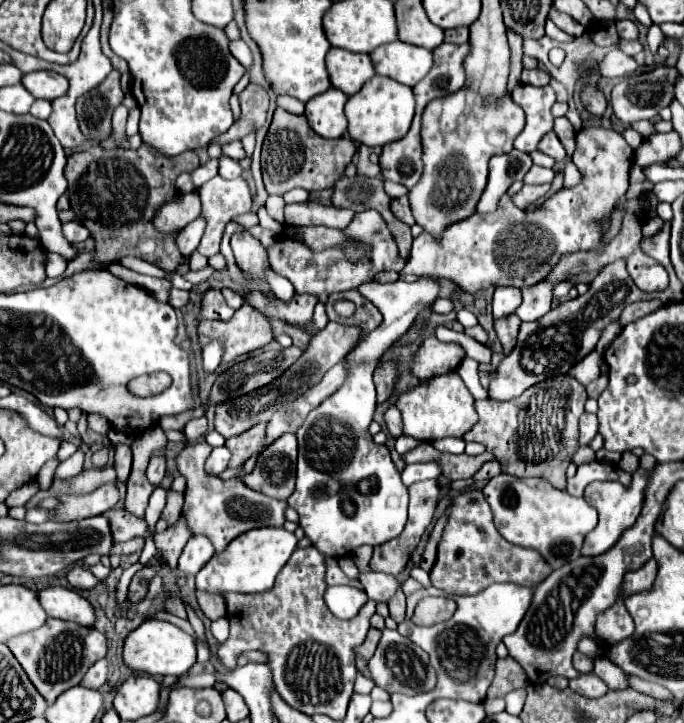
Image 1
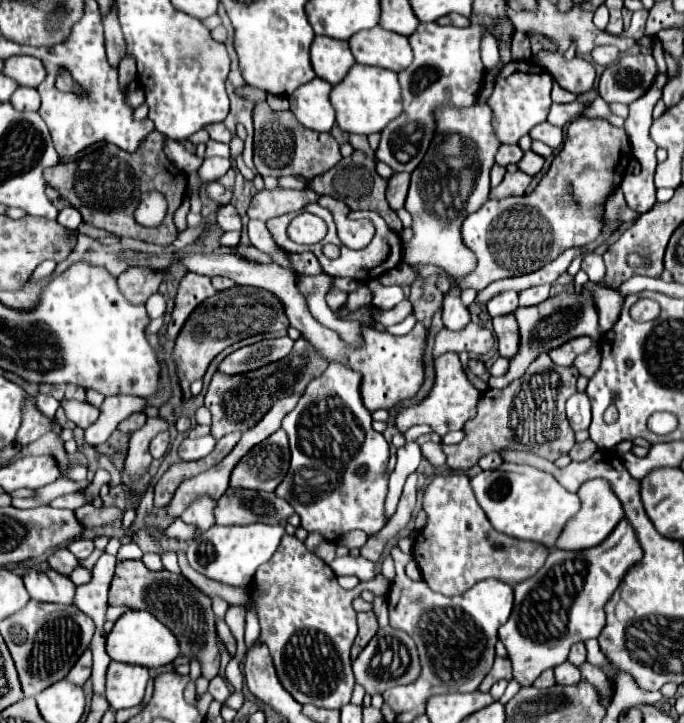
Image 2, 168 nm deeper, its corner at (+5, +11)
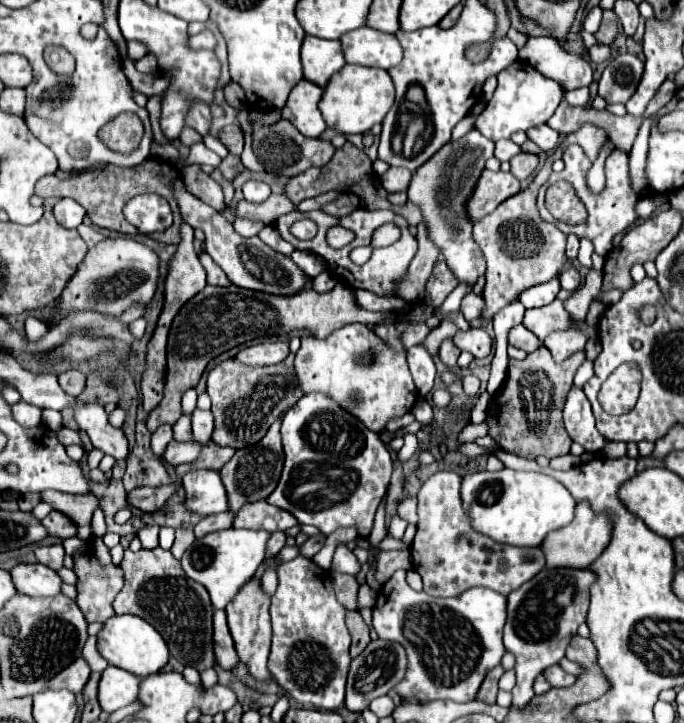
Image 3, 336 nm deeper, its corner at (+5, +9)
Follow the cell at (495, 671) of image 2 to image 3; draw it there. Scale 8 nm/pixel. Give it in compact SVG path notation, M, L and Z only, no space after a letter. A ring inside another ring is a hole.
M495 666L493 670L487 672L487 676L485 676L485 680L483 680L483 684L481 684L479 692L477 692L477 700L485 702L485 704L495 702L495 698L497 698L497 680L501 678L501 674L503 674L501 666Z

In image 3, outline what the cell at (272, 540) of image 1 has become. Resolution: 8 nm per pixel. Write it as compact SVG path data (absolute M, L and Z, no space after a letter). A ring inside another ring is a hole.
M237 528L211 532L205 538L195 540L185 550L181 566L189 578L207 588L215 608L225 608L237 594L237 590L255 574L257 566L265 556L265 544L269 536L271 534L265 530L237 530Z

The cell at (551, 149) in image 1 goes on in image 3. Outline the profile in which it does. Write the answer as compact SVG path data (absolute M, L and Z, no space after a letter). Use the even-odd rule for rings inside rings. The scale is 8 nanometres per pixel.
M547 124L529 128L529 130L527 130L527 138L529 138L531 142L535 142L543 152L553 150L553 148L559 144L559 134L557 134L553 128L549 128Z

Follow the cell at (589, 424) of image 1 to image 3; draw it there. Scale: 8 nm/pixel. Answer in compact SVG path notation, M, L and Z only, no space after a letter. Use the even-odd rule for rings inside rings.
M573 386L563 406L563 422L573 442L579 442L587 452L599 452L605 446L605 438L595 428L595 418L585 392Z

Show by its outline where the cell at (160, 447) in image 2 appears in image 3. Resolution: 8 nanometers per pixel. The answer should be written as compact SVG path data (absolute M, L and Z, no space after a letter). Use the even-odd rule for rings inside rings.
M161 424L161 426L155 430L153 438L151 438L151 448L153 448L153 452L155 452L157 456L161 456L163 450L165 450L165 446L167 446L171 440L173 440L171 424Z

